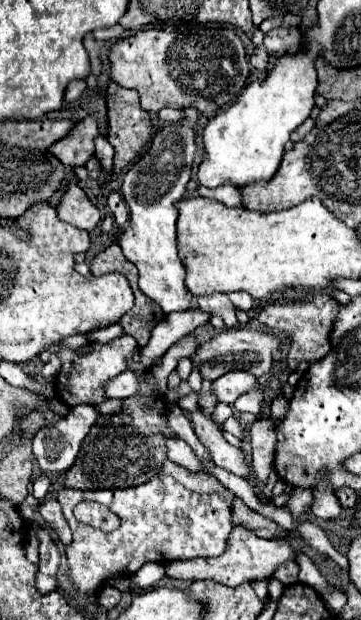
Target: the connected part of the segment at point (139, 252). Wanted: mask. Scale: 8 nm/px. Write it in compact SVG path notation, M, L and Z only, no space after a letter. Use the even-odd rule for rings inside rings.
M183 108L183 118L175 124L161 128L149 146L149 150L131 166L125 174L121 194L131 210L129 228L125 228L115 242L119 242L127 260L131 260L139 270L139 288L159 302L163 312L187 310L189 308L189 290L185 288L185 268L177 256L175 244L175 222L177 208L175 204L183 198L185 186L191 180L191 164L197 154L195 128L201 122L197 108Z

